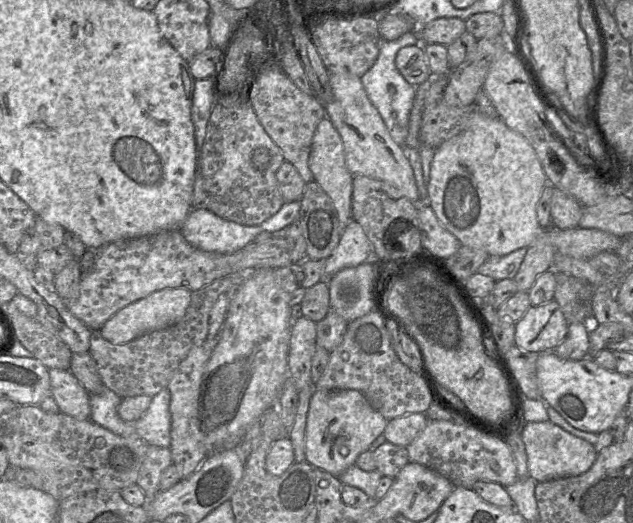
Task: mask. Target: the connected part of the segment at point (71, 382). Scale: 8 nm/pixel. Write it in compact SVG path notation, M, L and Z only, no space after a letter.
M49 369L50 396L56 401L60 412L70 415L78 420L90 420L90 393L68 370Z

